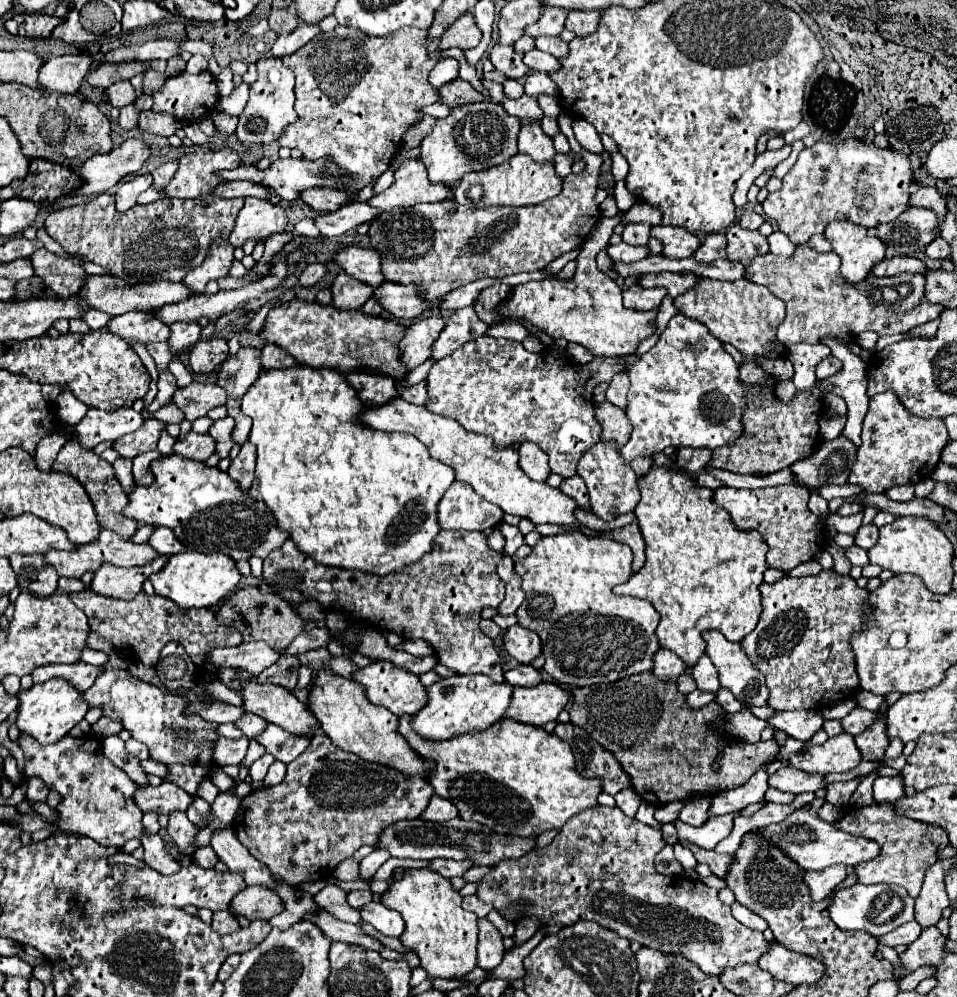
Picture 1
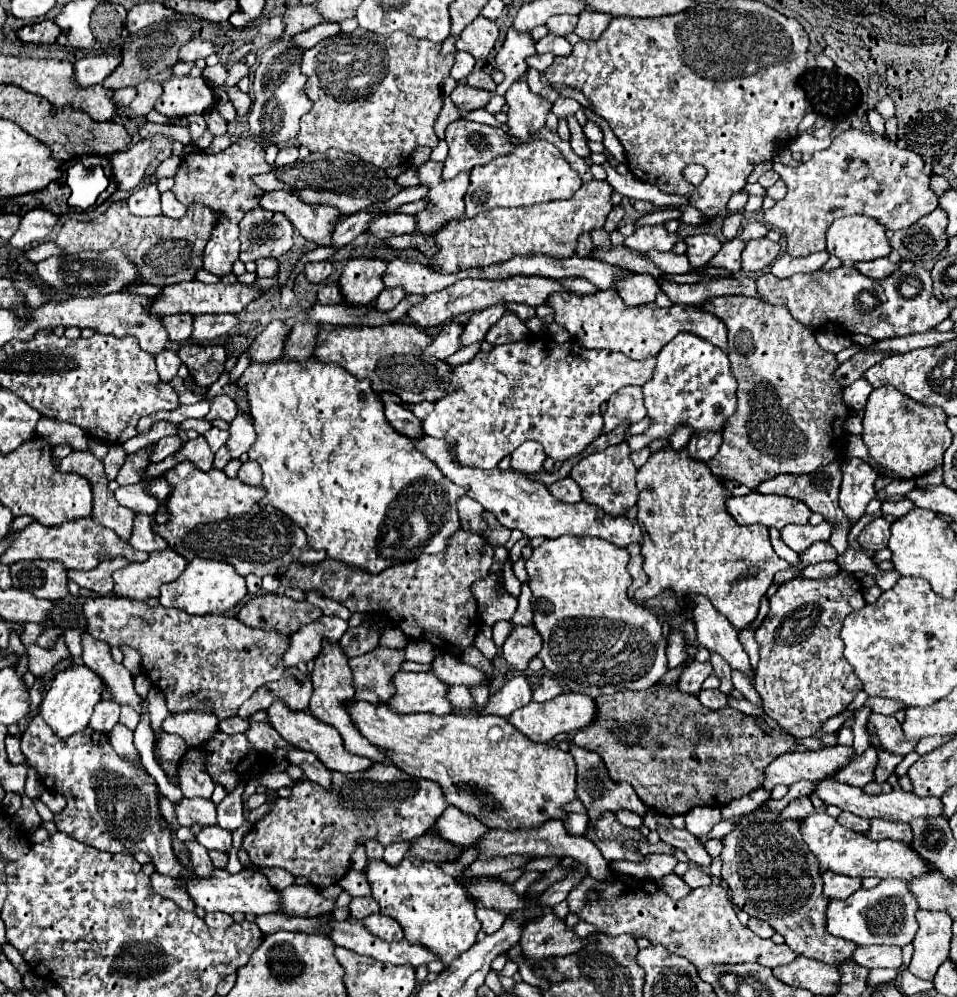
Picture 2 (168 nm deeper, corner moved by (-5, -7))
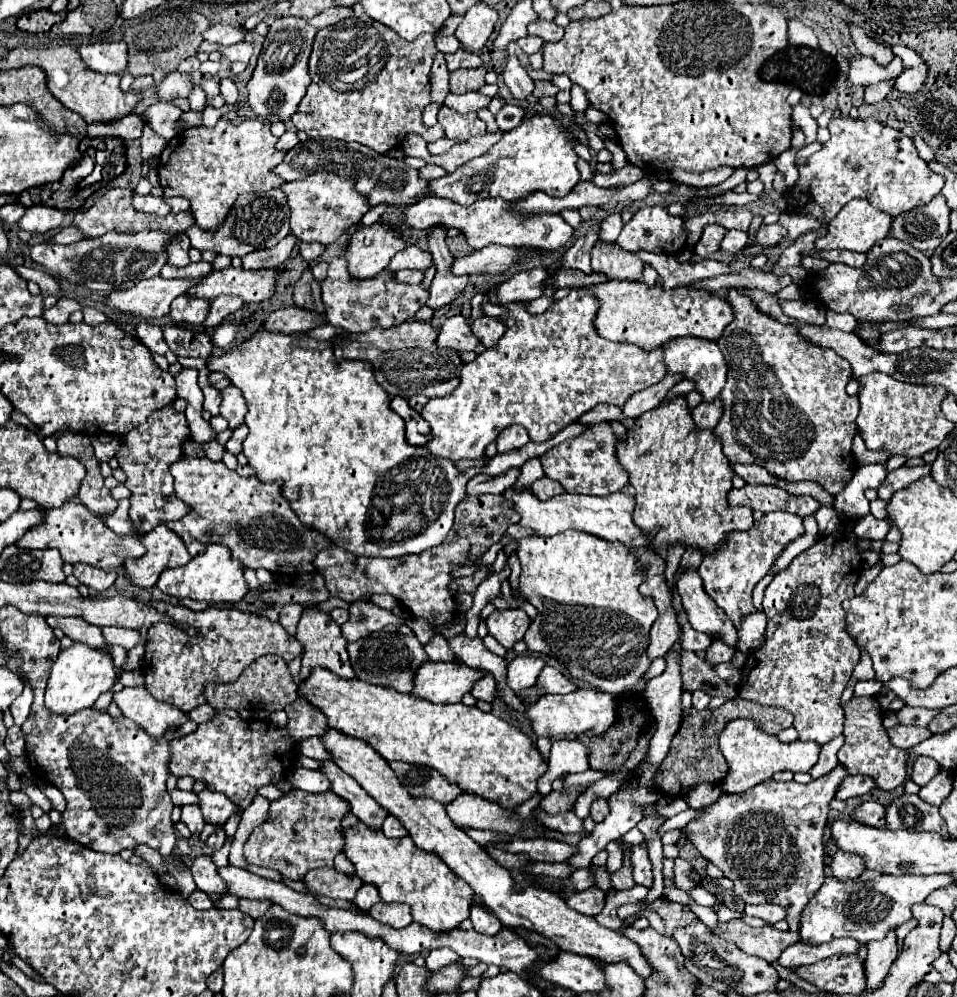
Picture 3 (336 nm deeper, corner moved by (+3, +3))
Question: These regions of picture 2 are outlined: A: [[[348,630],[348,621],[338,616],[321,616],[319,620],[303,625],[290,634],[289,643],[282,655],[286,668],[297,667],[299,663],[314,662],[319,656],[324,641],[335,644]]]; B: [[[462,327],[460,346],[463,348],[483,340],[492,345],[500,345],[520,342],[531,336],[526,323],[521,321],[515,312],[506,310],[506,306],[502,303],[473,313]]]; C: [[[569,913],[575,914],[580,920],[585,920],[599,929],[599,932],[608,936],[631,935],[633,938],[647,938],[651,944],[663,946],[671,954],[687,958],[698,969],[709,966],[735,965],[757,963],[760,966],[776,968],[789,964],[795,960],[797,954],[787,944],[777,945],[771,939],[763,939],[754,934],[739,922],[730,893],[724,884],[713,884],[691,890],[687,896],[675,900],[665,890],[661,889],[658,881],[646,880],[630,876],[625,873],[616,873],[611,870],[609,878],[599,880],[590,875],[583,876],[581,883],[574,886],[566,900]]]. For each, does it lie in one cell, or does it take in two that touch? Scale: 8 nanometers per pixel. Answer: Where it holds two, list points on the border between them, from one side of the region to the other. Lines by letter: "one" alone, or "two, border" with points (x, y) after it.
A: one
B: two, border (506, 310), (486, 332), (485, 339)
C: one

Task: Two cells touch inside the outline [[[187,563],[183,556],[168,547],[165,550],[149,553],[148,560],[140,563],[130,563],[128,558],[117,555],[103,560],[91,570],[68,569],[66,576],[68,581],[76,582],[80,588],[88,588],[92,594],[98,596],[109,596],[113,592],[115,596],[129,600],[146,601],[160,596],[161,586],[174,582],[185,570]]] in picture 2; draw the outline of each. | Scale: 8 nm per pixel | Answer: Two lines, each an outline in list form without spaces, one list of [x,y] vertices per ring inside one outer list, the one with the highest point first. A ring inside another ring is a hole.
[[[171,547],[151,552],[147,561],[129,563],[112,574],[112,592],[115,596],[129,600],[146,601],[158,597],[161,586],[174,582],[185,570],[187,563]]]
[[[121,555],[103,560],[91,570],[68,569],[66,576],[68,581],[76,582],[80,588],[88,588],[92,594],[109,596],[112,593],[114,581],[112,574],[116,570],[122,570],[129,565],[128,558]]]

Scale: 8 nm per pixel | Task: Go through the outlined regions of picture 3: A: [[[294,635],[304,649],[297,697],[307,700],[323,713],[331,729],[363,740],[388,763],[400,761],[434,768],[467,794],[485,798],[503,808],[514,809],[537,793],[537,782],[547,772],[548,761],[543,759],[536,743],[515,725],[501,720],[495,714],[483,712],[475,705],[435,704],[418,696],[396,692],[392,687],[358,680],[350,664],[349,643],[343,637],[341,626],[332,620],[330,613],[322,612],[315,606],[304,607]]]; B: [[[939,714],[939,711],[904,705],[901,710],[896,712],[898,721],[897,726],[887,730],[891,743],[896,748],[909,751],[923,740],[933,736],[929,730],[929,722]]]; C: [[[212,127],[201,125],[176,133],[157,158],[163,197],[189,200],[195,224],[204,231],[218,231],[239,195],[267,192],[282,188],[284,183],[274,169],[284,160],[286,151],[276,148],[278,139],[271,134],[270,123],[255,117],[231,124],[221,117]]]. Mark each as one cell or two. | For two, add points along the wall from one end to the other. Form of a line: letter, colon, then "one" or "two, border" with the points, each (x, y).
A: two, border (354, 677), (341, 677), (330, 669), (316, 666), (305, 679), (300, 681)
B: two, border (900, 723), (914, 725), (927, 727)
C: one

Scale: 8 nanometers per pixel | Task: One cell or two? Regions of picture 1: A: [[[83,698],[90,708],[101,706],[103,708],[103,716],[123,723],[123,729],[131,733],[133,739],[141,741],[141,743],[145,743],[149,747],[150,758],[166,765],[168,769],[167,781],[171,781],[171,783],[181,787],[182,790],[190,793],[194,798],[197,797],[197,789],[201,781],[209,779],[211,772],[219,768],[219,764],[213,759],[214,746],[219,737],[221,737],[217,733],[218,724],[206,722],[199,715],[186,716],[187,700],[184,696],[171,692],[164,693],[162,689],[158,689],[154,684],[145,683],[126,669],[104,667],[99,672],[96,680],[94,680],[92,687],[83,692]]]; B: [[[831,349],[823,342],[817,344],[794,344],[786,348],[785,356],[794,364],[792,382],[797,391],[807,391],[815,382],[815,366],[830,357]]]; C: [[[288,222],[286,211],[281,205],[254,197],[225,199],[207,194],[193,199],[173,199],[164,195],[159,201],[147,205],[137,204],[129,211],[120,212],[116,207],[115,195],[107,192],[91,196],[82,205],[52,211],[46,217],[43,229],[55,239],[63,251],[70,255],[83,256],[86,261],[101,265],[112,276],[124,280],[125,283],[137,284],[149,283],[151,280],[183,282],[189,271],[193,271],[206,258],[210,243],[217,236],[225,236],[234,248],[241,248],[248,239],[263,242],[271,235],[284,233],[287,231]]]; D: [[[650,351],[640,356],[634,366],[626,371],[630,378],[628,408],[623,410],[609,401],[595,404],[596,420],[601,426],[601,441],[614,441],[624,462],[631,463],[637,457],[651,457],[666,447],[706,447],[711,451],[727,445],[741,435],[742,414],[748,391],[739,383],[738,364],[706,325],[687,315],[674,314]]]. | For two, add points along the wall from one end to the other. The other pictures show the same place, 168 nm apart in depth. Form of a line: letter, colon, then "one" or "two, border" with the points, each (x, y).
A: one
B: one
C: two, border (244, 198), (242, 206), (237, 212), (233, 228), (228, 235), (229, 237)
D: two, border (625, 410), (632, 429), (629, 437), (618, 449)

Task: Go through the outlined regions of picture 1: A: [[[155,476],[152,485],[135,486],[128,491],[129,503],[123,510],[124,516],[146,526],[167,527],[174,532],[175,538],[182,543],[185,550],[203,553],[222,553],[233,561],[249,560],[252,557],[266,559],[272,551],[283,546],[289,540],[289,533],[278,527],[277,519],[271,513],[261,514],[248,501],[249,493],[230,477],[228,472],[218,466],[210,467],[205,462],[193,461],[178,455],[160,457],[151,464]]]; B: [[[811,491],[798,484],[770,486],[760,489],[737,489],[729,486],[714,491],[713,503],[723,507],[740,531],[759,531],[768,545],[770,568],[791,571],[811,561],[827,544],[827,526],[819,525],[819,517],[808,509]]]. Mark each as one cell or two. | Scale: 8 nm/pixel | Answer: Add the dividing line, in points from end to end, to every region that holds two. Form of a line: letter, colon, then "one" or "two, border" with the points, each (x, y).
A: one
B: one

